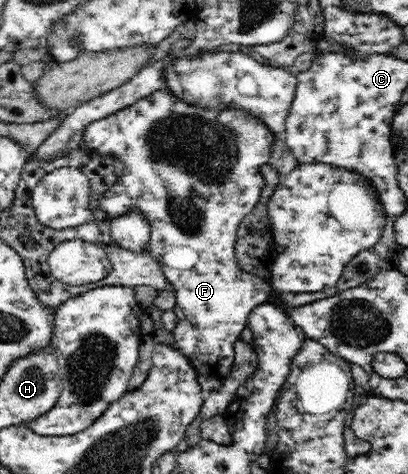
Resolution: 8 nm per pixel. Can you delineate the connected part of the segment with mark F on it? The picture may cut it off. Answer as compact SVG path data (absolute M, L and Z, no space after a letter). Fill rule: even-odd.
M167 88L156 90L156 92L152 92L148 96L138 99L138 102L132 103L132 106L126 106L122 110L117 110L114 114L106 116L106 118L91 122L83 129L83 135L84 144L92 152L95 152L97 156L101 158L116 157L124 163L124 174L121 174L115 184L100 199L95 201L97 212L110 219L123 216L126 213L136 212L142 213L144 218L148 219L148 224L150 225L148 251L159 262L160 268L163 270L167 282L171 283L173 293L175 294L175 307L173 311L175 312L177 323L171 330L171 333L176 340L177 348L190 360L197 374L200 373L204 377L218 379L219 381L224 380L232 372L231 367L234 366L236 358L235 344L240 340L242 330L247 327L250 313L258 305L266 303L269 294L273 290L270 282L266 281L266 279L256 275L256 273L246 272L238 265L235 246L239 224L256 206L260 198L261 188L265 183L258 168L268 164L271 152L270 147L277 138L274 137L273 132L268 130L257 116L252 116L249 112L241 110L241 108L226 108L226 110L218 110L218 112L208 110L207 108L198 108L197 106L192 106L191 103L182 102L174 94L171 94L171 90Z

